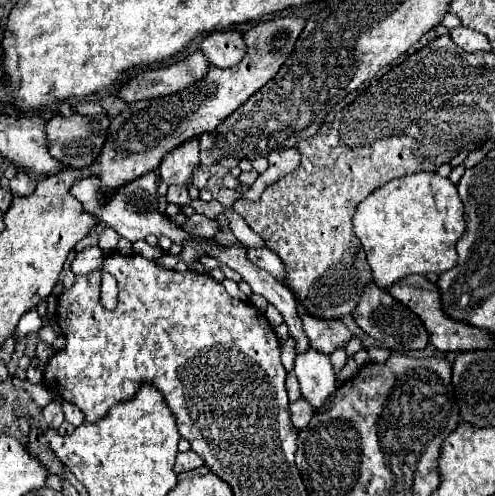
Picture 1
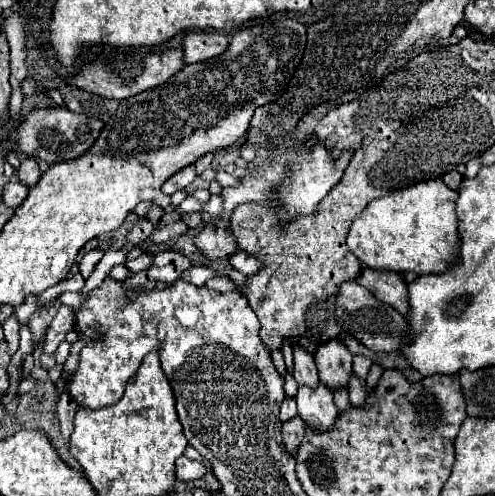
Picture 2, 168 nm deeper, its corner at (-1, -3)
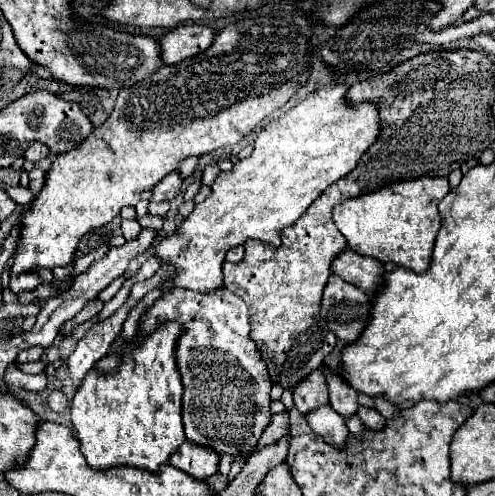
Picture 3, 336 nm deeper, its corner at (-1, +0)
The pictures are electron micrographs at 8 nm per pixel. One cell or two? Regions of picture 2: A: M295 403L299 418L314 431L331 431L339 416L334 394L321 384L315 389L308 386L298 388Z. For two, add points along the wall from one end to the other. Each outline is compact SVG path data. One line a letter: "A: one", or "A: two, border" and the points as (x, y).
A: one

